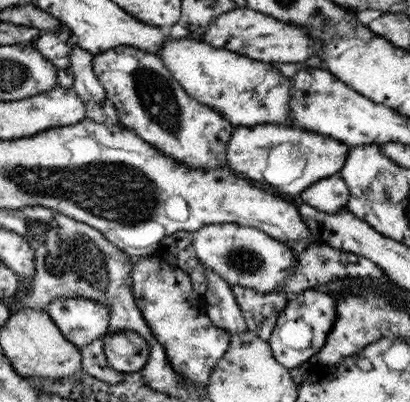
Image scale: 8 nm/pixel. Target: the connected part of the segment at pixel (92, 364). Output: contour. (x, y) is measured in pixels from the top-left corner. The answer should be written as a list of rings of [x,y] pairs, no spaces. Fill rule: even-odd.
[[[100,336],[99,339],[80,347],[81,368],[97,380],[103,380],[103,382],[111,385],[119,384],[122,380],[122,373],[113,370],[113,368],[108,368],[105,355],[103,355],[103,339],[104,337]]]

